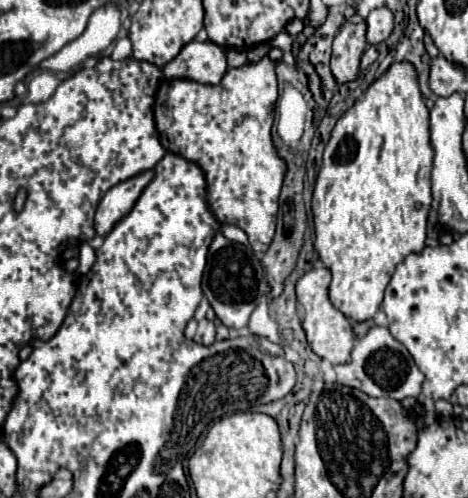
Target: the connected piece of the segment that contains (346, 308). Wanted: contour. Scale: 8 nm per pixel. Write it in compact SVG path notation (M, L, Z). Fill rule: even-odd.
M395 63L373 83L335 125L323 153L323 165L313 191L315 251L331 271L329 299L353 323L363 323L381 309L385 287L405 257L421 253L427 239L427 215L431 207L431 161L429 111L419 93L417 73L409 63Z

